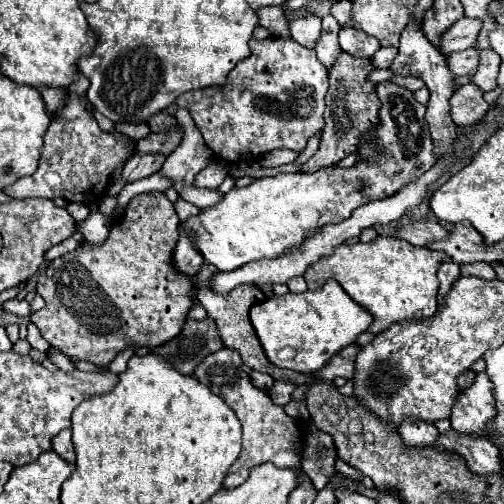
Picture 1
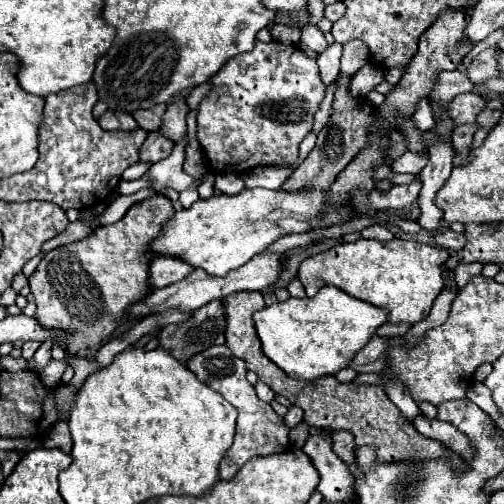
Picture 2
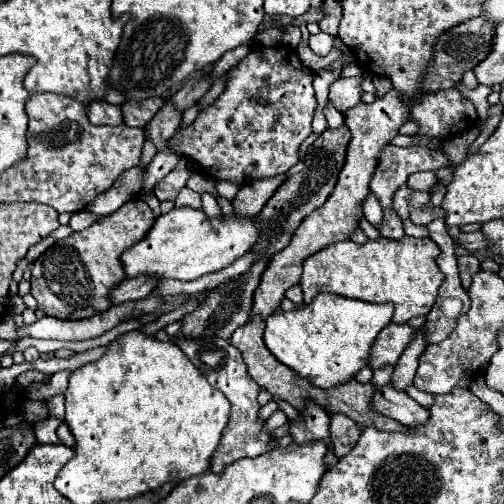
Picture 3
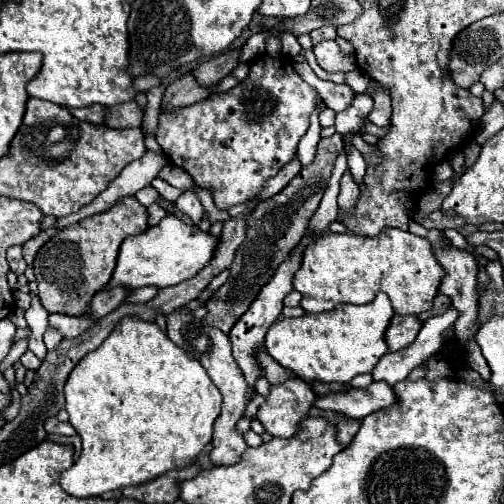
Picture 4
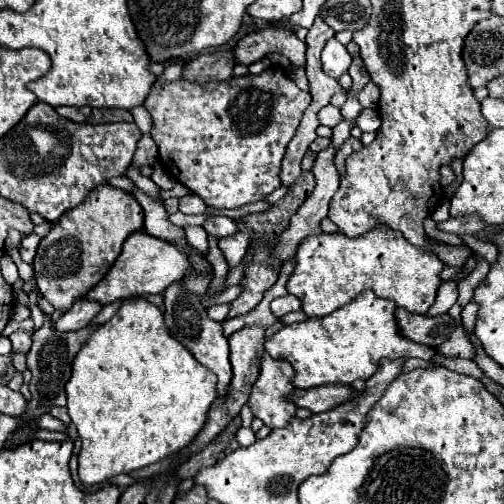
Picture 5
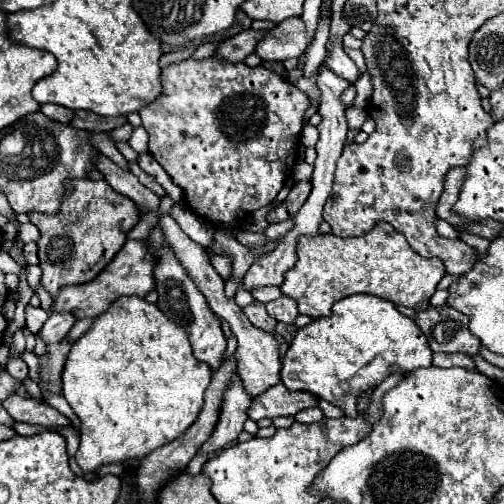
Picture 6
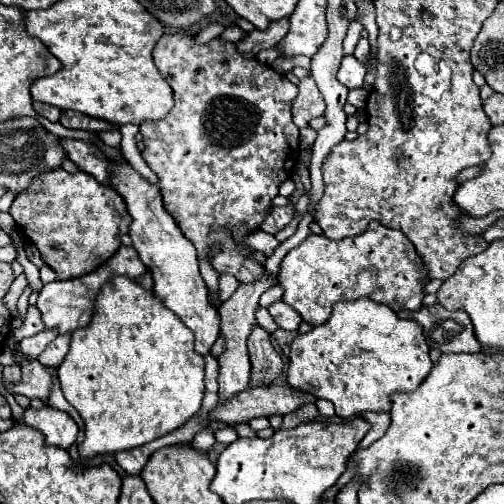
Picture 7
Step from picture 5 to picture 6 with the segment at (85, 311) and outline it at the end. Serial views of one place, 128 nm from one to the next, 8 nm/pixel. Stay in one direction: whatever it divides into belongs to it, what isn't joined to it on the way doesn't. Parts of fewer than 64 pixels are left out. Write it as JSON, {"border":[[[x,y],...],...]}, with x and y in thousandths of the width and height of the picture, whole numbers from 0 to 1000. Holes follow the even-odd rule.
{"border":[[[111,619],[91,635],[91,643],[79,655],[79,667],[87,679],[123,675],[131,671],[131,663],[147,643],[151,643],[151,627],[143,619]]]}

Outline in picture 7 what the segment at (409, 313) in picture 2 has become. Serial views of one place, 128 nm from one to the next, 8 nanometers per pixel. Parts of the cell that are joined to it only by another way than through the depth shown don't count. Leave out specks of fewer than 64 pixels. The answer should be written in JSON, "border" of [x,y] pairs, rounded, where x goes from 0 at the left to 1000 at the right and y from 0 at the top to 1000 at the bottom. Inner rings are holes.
{"border":[[[738,440],[730,456],[706,472],[655,476],[615,464],[595,488],[579,492],[552,540],[563,575],[560,595],[595,619],[599,635],[631,647],[643,643],[671,595],[702,595],[730,587],[750,603],[790,615],[833,615],[841,567],[853,560],[849,532],[821,500],[817,480],[790,456],[774,456],[754,440]]]}

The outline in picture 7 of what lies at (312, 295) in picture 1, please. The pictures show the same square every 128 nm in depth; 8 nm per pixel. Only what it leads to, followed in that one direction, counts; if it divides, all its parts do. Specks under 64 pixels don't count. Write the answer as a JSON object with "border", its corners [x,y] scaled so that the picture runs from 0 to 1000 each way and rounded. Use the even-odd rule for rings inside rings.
{"border":[[[734,591],[675,595],[675,599],[663,607],[659,627],[655,627],[643,643],[623,647],[623,651],[619,651],[615,659],[607,659],[607,663],[591,663],[591,667],[579,675],[575,690],[579,690],[579,698],[575,698],[575,726],[571,726],[571,762],[575,762],[579,770],[587,770],[587,774],[599,774],[599,778],[619,782],[623,790],[655,794],[655,798],[663,802],[663,810],[671,813],[671,825],[675,825],[675,829],[698,829],[698,825],[706,825],[706,821],[714,821],[714,817],[726,817],[726,813],[734,813],[734,817],[770,817],[770,813],[774,813],[774,782],[782,782],[782,778],[802,778],[802,774],[821,774],[821,770],[849,746],[849,738],[857,734],[857,714],[853,714],[853,702],[849,702],[853,690],[849,690],[849,683],[845,683],[845,671],[841,671],[841,663],[837,663],[833,643],[825,643],[821,635],[798,635],[798,631],[790,631],[778,611],[770,611],[770,607],[762,607],[762,603],[746,603],[746,599],[734,595]]]}

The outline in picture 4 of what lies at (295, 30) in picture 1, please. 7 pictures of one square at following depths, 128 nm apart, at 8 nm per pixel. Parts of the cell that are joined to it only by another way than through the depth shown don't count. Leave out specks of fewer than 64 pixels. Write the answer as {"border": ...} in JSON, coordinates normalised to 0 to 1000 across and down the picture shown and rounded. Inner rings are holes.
{"border":[[[639,79],[631,87],[619,91],[631,127],[647,139],[647,143],[694,143],[706,135],[706,123],[698,111],[679,111],[671,87],[663,79]]]}

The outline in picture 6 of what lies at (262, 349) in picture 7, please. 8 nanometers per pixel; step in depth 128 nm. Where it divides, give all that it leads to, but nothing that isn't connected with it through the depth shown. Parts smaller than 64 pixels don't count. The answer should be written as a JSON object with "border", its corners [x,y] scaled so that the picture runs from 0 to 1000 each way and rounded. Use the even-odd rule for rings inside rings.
{"border":[[[504,595],[500,603],[484,607],[484,611],[480,611],[480,619],[492,627],[492,635],[496,635],[504,647],[516,647],[516,651],[524,651],[528,659],[544,659],[548,635],[532,627],[532,619],[528,619],[528,611],[524,611],[524,603],[520,603],[520,599]]]}

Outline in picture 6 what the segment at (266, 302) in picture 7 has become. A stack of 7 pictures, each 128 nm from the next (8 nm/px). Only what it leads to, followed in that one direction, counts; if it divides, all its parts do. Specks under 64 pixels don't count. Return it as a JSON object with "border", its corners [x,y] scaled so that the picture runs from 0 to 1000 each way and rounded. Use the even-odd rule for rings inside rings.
{"border":[[[516,567],[516,571],[504,571],[504,575],[496,575],[496,583],[508,591],[508,595],[516,595],[516,599],[536,599],[536,595],[544,595],[544,591],[552,591],[560,579],[556,579],[556,571],[552,567]]]}

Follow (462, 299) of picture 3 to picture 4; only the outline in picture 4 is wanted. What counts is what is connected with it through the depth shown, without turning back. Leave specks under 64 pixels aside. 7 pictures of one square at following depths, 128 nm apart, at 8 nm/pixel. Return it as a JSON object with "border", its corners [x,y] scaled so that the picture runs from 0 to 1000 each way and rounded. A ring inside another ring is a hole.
{"border":[[[889,607],[877,623],[861,623],[853,627],[825,675],[798,698],[782,698],[782,702],[762,702],[754,710],[754,718],[742,726],[738,746],[742,754],[762,754],[774,766],[782,766],[786,758],[802,754],[821,730],[829,730],[841,714],[849,714],[853,706],[861,706],[865,698],[877,694],[881,687],[881,659],[889,659],[905,635],[909,635],[913,619],[901,607]]]}

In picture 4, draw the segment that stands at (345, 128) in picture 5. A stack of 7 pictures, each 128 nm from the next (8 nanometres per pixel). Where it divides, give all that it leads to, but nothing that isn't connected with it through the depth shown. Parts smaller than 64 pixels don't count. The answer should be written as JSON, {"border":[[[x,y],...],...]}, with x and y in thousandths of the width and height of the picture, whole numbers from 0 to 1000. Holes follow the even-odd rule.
{"border":[[[675,302],[671,317],[667,317],[667,329],[663,329],[663,341],[659,341],[659,349],[655,349],[651,377],[647,377],[643,389],[639,389],[639,409],[627,417],[627,429],[619,429],[615,452],[607,456],[607,464],[635,460],[635,456],[643,456],[655,440],[663,440],[663,437],[671,433],[671,405],[667,405],[667,393],[671,393],[671,381],[675,381],[675,353],[679,353],[679,345],[683,345],[687,337],[690,337],[687,306]]]}

